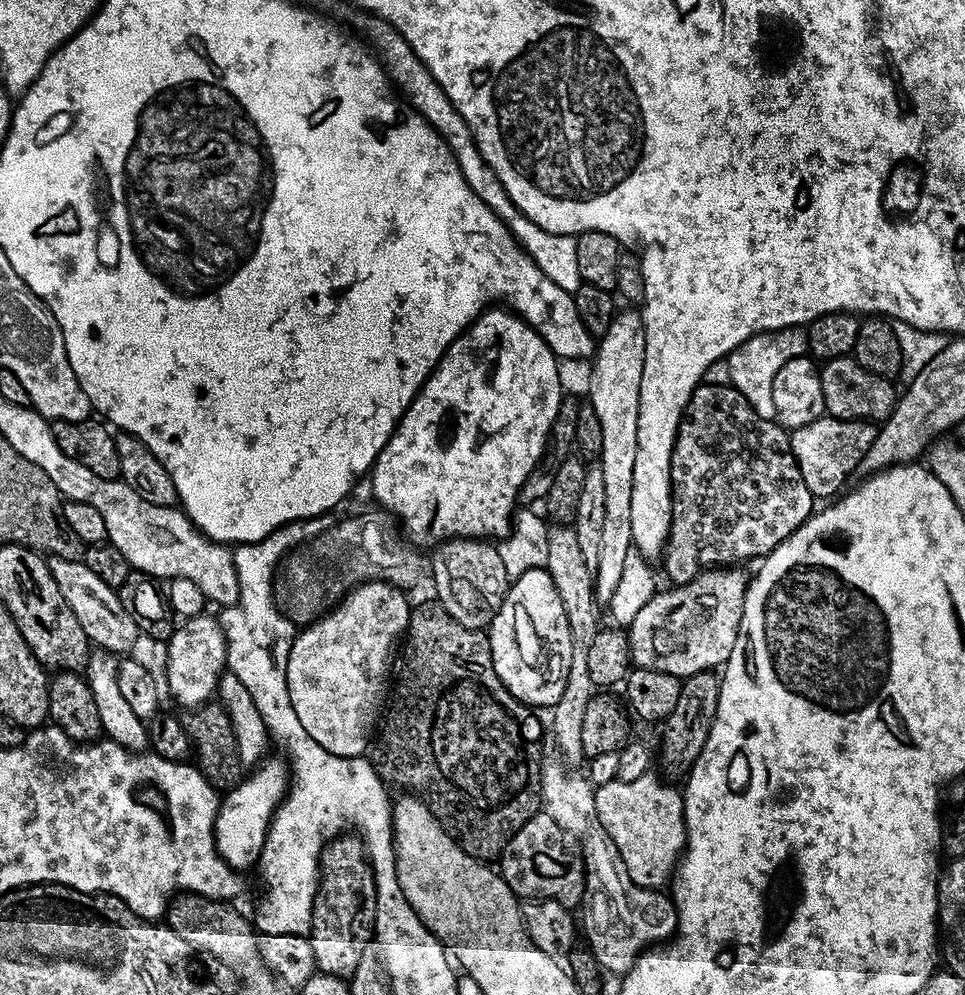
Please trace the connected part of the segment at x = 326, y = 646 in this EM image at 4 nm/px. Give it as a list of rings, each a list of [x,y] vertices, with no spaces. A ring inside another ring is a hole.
[[[382,580],[361,582],[355,585],[335,607],[325,611],[319,620],[313,620],[307,625],[293,640],[286,666],[290,702],[294,702],[294,714],[298,714],[298,722],[302,722],[306,734],[310,734],[310,738],[314,738],[314,742],[318,742],[322,750],[330,750],[330,754],[339,756],[364,756],[367,753],[368,743],[371,740],[373,743],[374,733],[377,731],[378,721],[386,704],[384,691],[387,688],[389,691],[390,688],[388,671],[391,668],[393,671],[394,668],[392,651],[395,648],[397,651],[402,637],[408,631],[410,603],[408,604],[404,596],[407,595],[392,582]]]

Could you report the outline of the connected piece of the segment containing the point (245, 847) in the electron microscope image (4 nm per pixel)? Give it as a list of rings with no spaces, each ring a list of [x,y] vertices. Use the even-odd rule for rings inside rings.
[[[275,754],[269,755],[253,767],[249,771],[252,773],[249,776],[247,773],[236,787],[223,793],[220,811],[216,813],[216,853],[230,868],[245,870],[257,867],[268,837],[268,825],[280,807],[290,783],[289,765],[281,757],[280,760]]]

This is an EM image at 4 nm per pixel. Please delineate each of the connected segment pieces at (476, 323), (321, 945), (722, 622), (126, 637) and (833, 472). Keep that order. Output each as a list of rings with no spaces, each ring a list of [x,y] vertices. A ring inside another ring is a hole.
[[[492,306],[480,313],[469,324],[468,329],[444,351],[444,357],[436,363],[436,369],[428,375],[428,380],[420,387],[420,392],[413,398],[412,405],[404,412],[403,418],[388,437],[386,446],[376,455],[376,463],[370,469],[372,492],[376,500],[388,512],[393,512],[404,523],[404,532],[420,548],[431,549],[446,540],[457,538],[503,538],[513,524],[514,513],[518,508],[520,488],[526,478],[541,463],[550,440],[552,423],[560,409],[560,368],[557,356],[546,346],[546,342],[532,328],[524,332],[528,323],[521,316],[500,306]]]
[[[341,834],[324,846],[320,856],[320,884],[316,887],[316,897],[312,907],[310,939],[314,946],[317,969],[326,976],[350,978],[362,962],[362,954],[369,951],[376,928],[376,879],[368,859],[368,849],[356,834]]]
[[[713,566],[690,582],[668,586],[665,592],[664,589],[656,591],[650,602],[646,602],[646,606],[642,606],[627,625],[631,663],[637,668],[664,671],[681,678],[710,672],[724,665],[730,658],[730,650],[734,650],[734,642],[738,642],[738,626],[742,622],[744,595],[750,579],[749,573],[742,569],[740,566]]]
[[[52,556],[48,560],[48,569],[50,574],[54,574],[54,582],[58,582],[58,590],[62,590],[62,598],[66,598],[70,610],[74,610],[74,618],[82,622],[82,630],[86,630],[89,641],[111,653],[131,653],[128,651],[135,646],[138,637],[136,619],[122,606],[117,589],[106,586],[106,582],[97,578],[83,559],[67,560]]]
[[[825,414],[791,433],[792,453],[798,462],[802,482],[806,482],[813,497],[832,498],[845,487],[843,484],[847,482],[848,475],[859,469],[866,450],[870,450],[870,442],[874,442],[876,429],[877,425],[867,420],[839,420]]]

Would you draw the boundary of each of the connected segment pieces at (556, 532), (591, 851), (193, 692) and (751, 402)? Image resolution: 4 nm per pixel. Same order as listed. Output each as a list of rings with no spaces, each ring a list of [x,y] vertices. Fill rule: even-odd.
[[[560,522],[549,527],[548,534],[549,550],[544,567],[548,569],[550,578],[554,578],[554,586],[558,590],[558,598],[562,598],[562,610],[566,610],[566,622],[570,622],[570,634],[572,635],[570,674],[566,678],[566,690],[562,690],[562,698],[558,698],[558,702],[554,706],[555,711],[551,713],[551,715],[553,714],[552,732],[556,735],[557,746],[560,747],[559,755],[569,765],[572,765],[585,759],[582,750],[582,714],[594,695],[594,687],[587,665],[587,651],[590,650],[590,644],[593,642],[596,632],[602,628],[602,623],[600,623],[602,608],[596,602],[594,569],[586,566],[586,558],[578,543],[575,527]]]
[[[548,755],[541,761],[540,765],[540,790],[541,801],[548,816],[554,818],[554,822],[573,839],[580,839],[578,851],[584,858],[584,924],[582,920],[582,936],[586,939],[587,947],[591,948],[594,958],[600,964],[605,973],[620,972],[627,974],[634,966],[637,956],[649,946],[659,945],[676,935],[678,913],[676,905],[670,899],[667,900],[660,890],[643,888],[638,886],[626,874],[626,866],[618,854],[618,846],[605,832],[602,820],[598,817],[596,791],[584,777],[566,772],[565,763],[559,758]]]
[[[201,614],[199,616],[187,617],[187,619],[185,619],[183,623],[181,623],[184,625],[182,625],[181,628],[179,625],[179,627],[177,627],[175,631],[173,631],[172,637],[170,637],[169,640],[167,640],[166,642],[166,648],[168,648],[168,657],[166,657],[164,660],[164,676],[166,679],[168,679],[168,688],[166,684],[166,692],[167,692],[167,695],[169,692],[169,694],[172,695],[173,698],[176,699],[178,703],[181,704],[182,706],[181,709],[184,709],[184,710],[191,710],[193,708],[200,707],[200,705],[202,704],[209,703],[209,701],[211,701],[213,697],[217,695],[218,689],[220,687],[220,678],[225,673],[225,670],[226,670],[226,661],[228,658],[228,640],[224,636],[224,630],[223,630],[221,621],[217,619],[217,617],[215,620],[214,617],[208,616],[208,615],[209,614]]]
[[[803,327],[779,328],[773,332],[759,332],[739,346],[726,357],[730,368],[732,387],[737,388],[746,398],[748,405],[764,420],[775,420],[774,410],[774,377],[778,370],[790,362],[790,358],[798,358],[808,352],[808,334]]]

